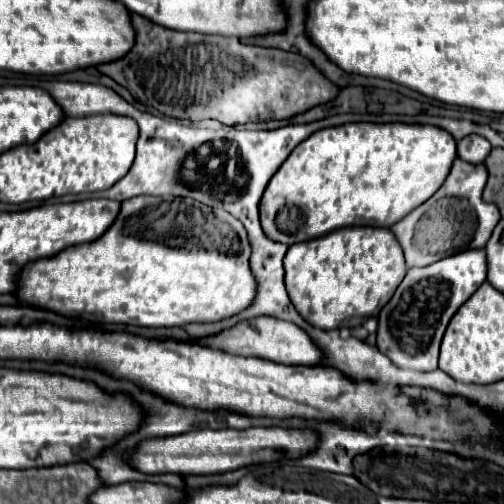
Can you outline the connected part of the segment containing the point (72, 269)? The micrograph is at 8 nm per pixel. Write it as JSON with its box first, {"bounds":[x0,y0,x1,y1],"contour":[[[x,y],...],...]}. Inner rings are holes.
{"bounds":[17,197,257,327],"contour":[[[133,197],[121,203],[121,215],[115,219],[113,227],[109,231],[91,243],[69,247],[55,257],[49,259],[39,259],[21,271],[19,275],[19,289],[17,289],[18,300],[24,304],[35,306],[42,309],[51,309],[67,317],[75,317],[81,321],[89,321],[93,325],[137,325],[137,327],[183,327],[187,323],[215,323],[229,319],[233,315],[239,315],[245,311],[255,295],[257,295],[257,279],[253,279],[251,267],[249,267],[249,257],[251,257],[251,245],[247,231],[241,221],[237,221],[233,215],[229,215],[223,209],[211,209],[205,207],[193,199],[185,197]],[[185,241],[197,241],[193,247],[185,247]]]}

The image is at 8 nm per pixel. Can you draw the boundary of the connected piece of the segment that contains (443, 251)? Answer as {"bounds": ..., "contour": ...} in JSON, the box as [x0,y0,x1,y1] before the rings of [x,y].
{"bounds":[391,159,501,267],"contour":[[[455,159],[449,179],[441,185],[441,191],[429,201],[411,211],[405,219],[391,227],[393,235],[403,247],[407,267],[425,267],[443,257],[485,247],[501,215],[497,205],[483,201],[483,187],[487,183],[487,169],[483,165],[471,165]]]}

